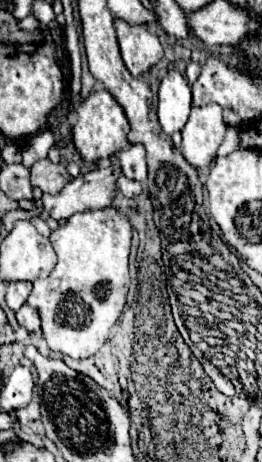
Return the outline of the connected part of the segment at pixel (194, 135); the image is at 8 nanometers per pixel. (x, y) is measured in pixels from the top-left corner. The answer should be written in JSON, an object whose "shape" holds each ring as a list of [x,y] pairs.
{"shape":[[[206,104],[192,108],[186,126],[182,128],[180,152],[194,168],[206,168],[214,160],[226,134],[222,120],[222,108],[218,104]]]}

